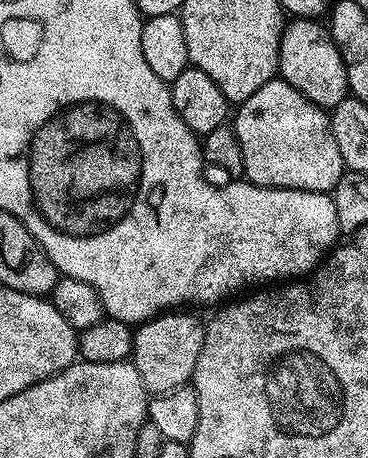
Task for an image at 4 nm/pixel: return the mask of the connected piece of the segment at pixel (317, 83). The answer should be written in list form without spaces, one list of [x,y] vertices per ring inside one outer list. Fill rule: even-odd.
[[[293,19],[286,24],[285,30],[281,32],[277,67],[280,80],[295,87],[295,91],[299,91],[320,109],[332,111],[344,97],[350,96],[347,71],[339,55],[339,47],[335,47],[333,34],[320,20]]]

